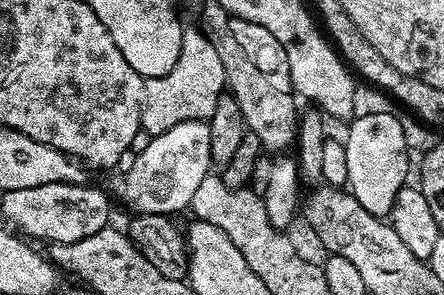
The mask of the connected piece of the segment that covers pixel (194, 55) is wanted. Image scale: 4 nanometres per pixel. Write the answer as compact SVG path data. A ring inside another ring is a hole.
M185 30L182 37L182 49L174 69L162 77L144 80L144 104L140 125L143 132L150 137L166 133L179 122L205 120L214 113L218 97L226 91L222 61L203 30Z

